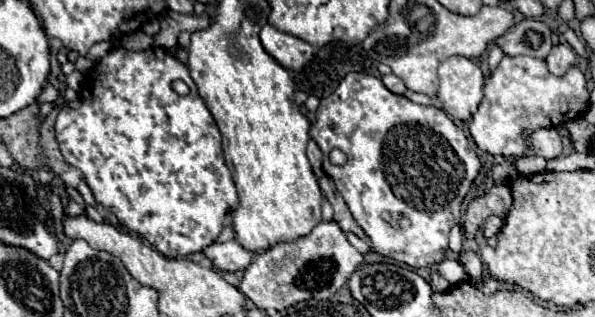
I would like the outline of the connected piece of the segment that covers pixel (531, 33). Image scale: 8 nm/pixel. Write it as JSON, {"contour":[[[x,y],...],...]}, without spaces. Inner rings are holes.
{"contour":[[[524,19],[498,37],[496,45],[504,51],[504,55],[530,55],[536,59],[546,59],[552,49],[550,29],[542,21]]]}

